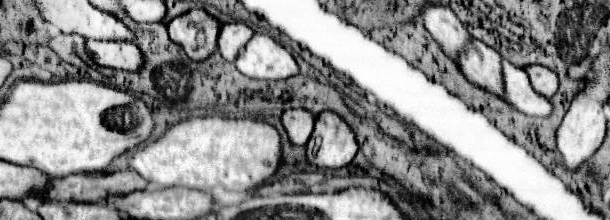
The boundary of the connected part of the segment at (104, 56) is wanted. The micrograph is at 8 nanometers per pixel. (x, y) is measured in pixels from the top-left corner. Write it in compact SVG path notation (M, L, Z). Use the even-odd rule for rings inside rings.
M86 40L86 54L98 64L114 70L138 70L142 54L128 40Z

